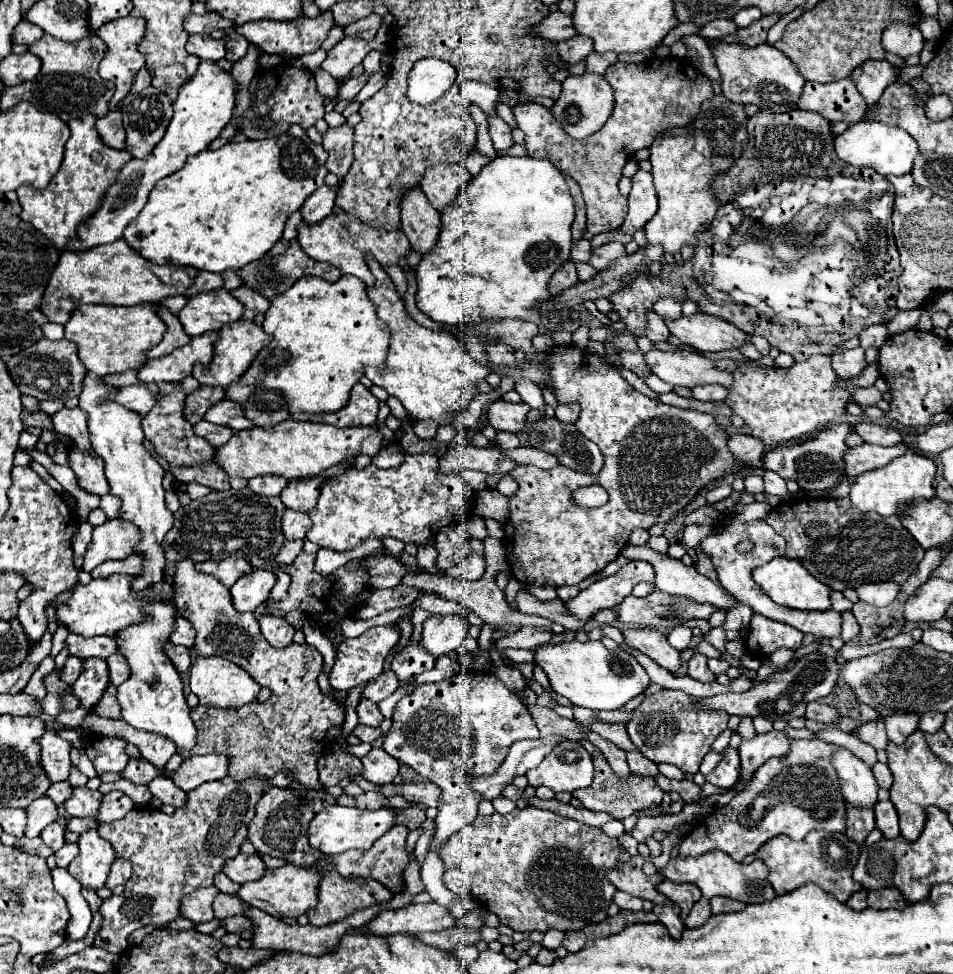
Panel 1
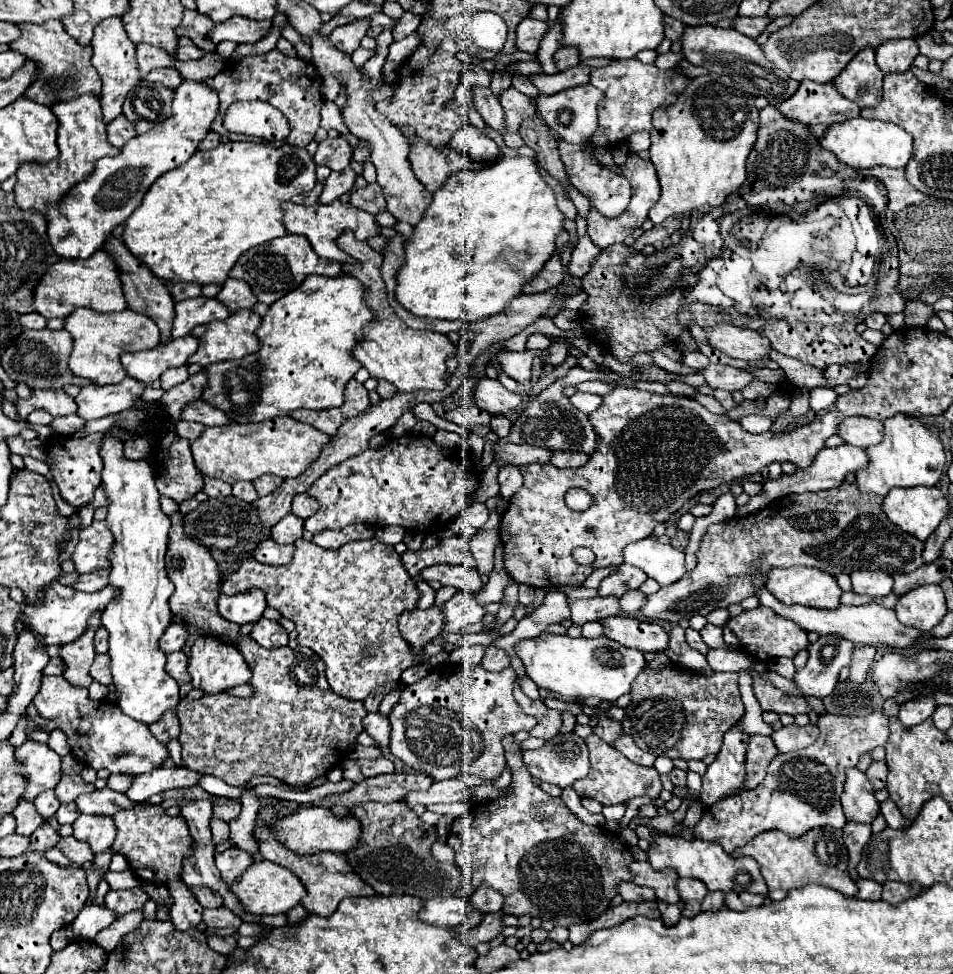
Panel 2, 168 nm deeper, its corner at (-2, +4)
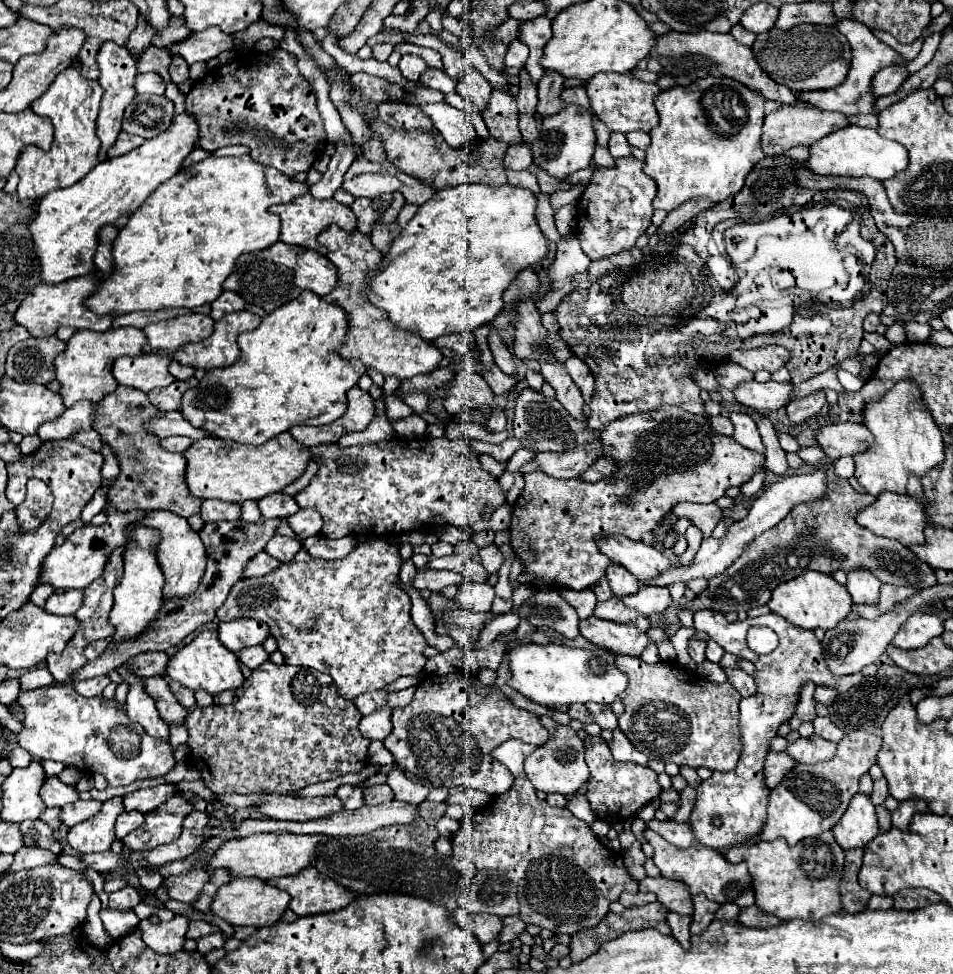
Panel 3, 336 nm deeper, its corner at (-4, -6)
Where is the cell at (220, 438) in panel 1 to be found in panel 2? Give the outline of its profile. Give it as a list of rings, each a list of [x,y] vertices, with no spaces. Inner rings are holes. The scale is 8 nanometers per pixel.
[[[178,421],[176,423],[176,435],[182,439],[188,439],[188,441],[194,441],[202,429],[204,429],[204,425],[194,425],[190,421]]]

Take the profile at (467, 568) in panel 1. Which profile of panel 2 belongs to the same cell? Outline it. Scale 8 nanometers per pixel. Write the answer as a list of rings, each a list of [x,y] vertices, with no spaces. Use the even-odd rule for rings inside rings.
[[[478,531],[470,539],[470,549],[476,559],[476,569],[480,575],[488,575],[494,567],[494,547],[500,545],[498,531]]]

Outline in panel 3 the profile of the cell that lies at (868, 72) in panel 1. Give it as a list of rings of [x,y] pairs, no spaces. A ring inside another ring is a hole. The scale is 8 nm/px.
[[[838,19],[836,29],[842,31],[842,35],[850,37],[850,45],[852,45],[852,63],[850,63],[850,71],[848,77],[844,79],[844,83],[840,83],[838,87],[826,89],[826,91],[812,91],[812,93],[800,93],[800,99],[824,109],[824,111],[840,111],[844,115],[860,115],[860,113],[876,113],[876,95],[872,95],[872,79],[874,73],[892,65],[892,63],[902,63],[904,59],[886,43],[882,43],[880,39],[874,37],[874,33],[854,21],[854,19]]]

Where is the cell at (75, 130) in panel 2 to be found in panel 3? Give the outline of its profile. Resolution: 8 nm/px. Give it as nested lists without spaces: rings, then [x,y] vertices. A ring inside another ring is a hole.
[[[68,67],[30,107],[38,115],[46,115],[54,125],[54,143],[50,151],[26,147],[16,163],[20,175],[18,199],[36,201],[54,189],[66,189],[78,183],[94,165],[100,163],[100,139],[96,135],[96,115],[100,113],[104,91],[98,81],[88,81],[80,75],[80,67]]]

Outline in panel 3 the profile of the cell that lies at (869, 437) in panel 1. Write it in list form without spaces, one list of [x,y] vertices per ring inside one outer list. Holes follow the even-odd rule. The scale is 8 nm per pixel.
[[[864,423],[826,425],[816,433],[816,441],[830,459],[864,453],[864,449],[874,443],[872,433],[868,433]]]

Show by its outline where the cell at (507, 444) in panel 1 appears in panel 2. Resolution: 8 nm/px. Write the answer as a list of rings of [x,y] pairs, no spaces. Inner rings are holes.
[[[492,415],[490,427],[492,427],[492,431],[494,431],[500,439],[504,439],[504,437],[510,435],[510,421],[508,421],[504,415]]]

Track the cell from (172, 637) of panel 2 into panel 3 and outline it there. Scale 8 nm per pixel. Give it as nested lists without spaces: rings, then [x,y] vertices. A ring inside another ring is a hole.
[[[152,651],[152,653],[140,653],[140,655],[132,657],[130,661],[132,661],[132,669],[140,677],[156,677],[156,675],[166,673],[170,657],[164,651]]]

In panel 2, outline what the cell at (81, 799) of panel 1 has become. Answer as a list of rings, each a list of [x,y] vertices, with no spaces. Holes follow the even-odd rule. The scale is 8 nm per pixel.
[[[62,775],[60,783],[54,789],[54,795],[60,803],[70,803],[76,801],[82,793],[94,791],[94,785],[88,785],[82,781],[80,775]]]

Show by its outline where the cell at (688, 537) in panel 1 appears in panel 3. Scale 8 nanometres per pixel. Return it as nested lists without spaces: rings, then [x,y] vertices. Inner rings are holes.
[[[828,475],[828,491],[824,499],[814,503],[802,503],[792,509],[776,527],[758,535],[752,543],[748,543],[742,555],[720,575],[708,579],[708,587],[698,593],[694,599],[682,597],[678,603],[672,603],[664,613],[664,625],[678,623],[678,611],[688,609],[692,613],[708,609],[716,613],[738,613],[750,611],[750,607],[766,605],[770,593],[782,581],[790,581],[808,569],[820,573],[866,569],[874,573],[882,583],[892,585],[914,585],[914,587],[932,587],[936,585],[934,569],[928,567],[922,559],[916,559],[908,547],[888,537],[878,537],[872,531],[860,527],[856,523],[856,515],[876,501],[868,493],[856,493],[846,479],[838,479]]]

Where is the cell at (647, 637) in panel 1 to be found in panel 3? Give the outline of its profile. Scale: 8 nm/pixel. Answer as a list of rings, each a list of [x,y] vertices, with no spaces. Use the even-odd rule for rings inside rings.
[[[590,617],[580,623],[580,635],[586,637],[590,643],[602,649],[610,649],[618,655],[640,657],[640,653],[650,645],[648,633],[632,625],[620,625],[596,617]]]

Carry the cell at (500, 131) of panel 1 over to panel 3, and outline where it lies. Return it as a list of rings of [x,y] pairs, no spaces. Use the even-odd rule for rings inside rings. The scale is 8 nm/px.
[[[472,67],[466,77],[458,83],[458,91],[462,93],[462,97],[466,97],[470,103],[474,103],[480,111],[484,111],[484,107],[488,105],[490,93],[492,93],[492,85]]]

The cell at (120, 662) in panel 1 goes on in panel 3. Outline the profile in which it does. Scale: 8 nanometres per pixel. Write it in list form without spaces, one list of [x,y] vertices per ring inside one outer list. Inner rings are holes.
[[[100,675],[96,679],[84,679],[84,683],[76,683],[74,689],[84,695],[84,697],[96,697],[96,695],[102,695],[104,687],[110,683],[110,677],[108,675]]]

